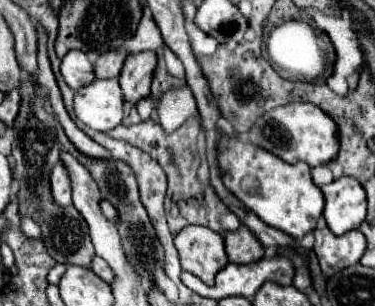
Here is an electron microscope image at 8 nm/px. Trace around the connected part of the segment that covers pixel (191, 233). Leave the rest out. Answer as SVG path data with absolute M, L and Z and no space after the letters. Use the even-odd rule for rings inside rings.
M206 226L182 228L174 244L180 252L182 268L198 276L204 284L214 284L214 276L228 264L224 238Z

